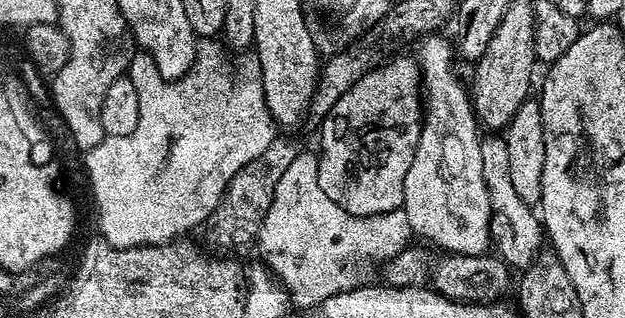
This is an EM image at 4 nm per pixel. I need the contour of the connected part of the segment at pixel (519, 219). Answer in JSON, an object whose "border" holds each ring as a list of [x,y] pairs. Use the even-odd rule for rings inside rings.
{"border":[[[489,133],[482,138],[483,181],[487,181],[487,193],[491,197],[491,225],[489,235],[496,254],[510,268],[526,269],[536,262],[543,251],[543,224],[538,212],[515,193],[511,182],[511,157],[507,157],[507,141],[504,134]],[[497,247],[497,250],[496,250]]]}

